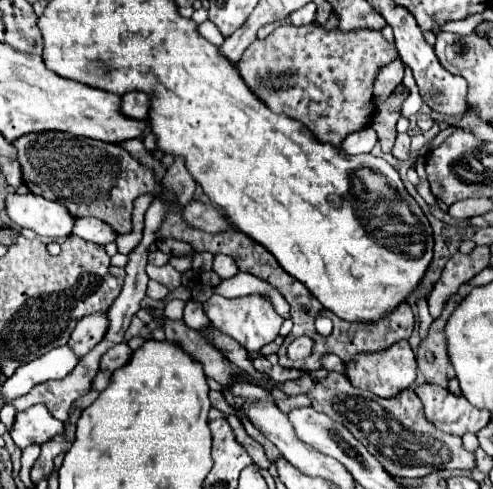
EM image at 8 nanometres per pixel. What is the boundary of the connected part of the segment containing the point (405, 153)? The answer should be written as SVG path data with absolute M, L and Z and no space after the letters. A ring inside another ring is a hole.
M398 134L396 144L392 148L392 156L398 158L400 162L408 162L412 158L412 154L410 154L410 136L408 134Z

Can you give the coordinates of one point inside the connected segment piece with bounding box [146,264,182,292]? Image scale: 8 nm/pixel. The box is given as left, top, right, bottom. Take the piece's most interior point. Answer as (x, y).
(166, 275)

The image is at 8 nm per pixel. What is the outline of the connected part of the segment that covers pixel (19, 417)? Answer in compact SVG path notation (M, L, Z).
M32 406L24 412L18 412L14 418L12 428L8 430L8 434L12 436L12 440L16 442L16 446L26 448L32 444L42 446L44 442L52 440L56 434L60 434L64 430L64 422L56 420L46 406Z

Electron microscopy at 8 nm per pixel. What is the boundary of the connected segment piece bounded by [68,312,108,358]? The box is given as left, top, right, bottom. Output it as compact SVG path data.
M94 312L94 314L82 318L82 322L78 322L68 344L82 358L86 352L90 352L104 338L106 330L108 330L108 312L102 312L102 314Z

